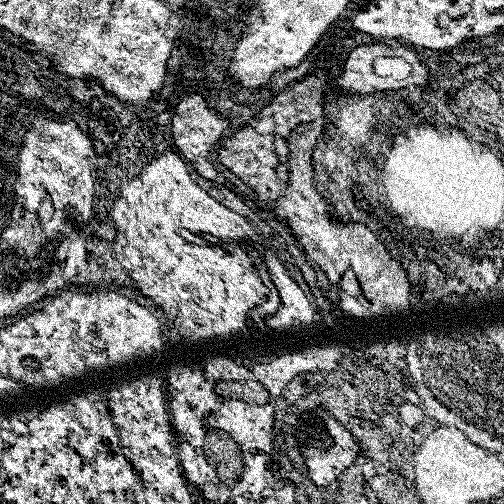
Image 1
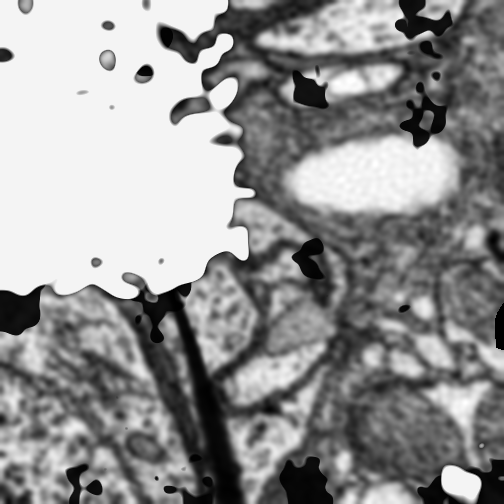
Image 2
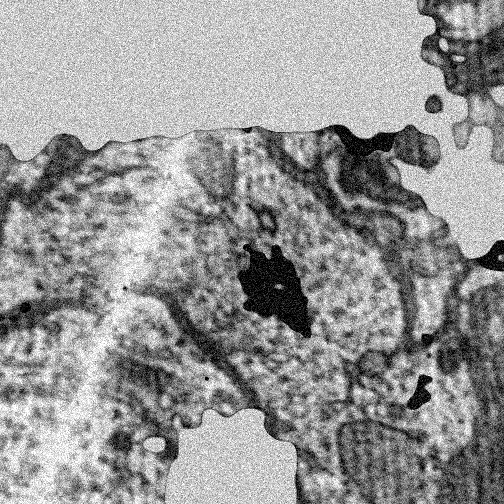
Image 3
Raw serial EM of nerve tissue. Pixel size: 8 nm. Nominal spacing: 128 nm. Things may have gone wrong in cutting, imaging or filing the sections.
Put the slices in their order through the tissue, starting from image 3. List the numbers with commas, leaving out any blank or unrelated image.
3, 2, 1

